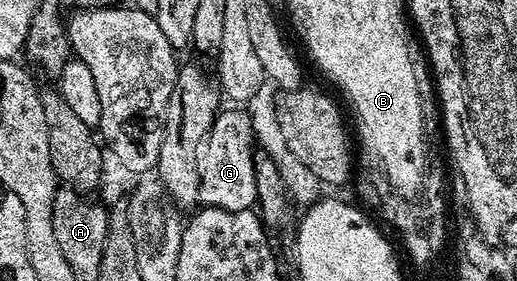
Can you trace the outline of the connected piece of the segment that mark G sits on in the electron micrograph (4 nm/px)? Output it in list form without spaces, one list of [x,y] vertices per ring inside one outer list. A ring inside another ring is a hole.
[[[238,106],[219,111],[201,162],[202,181],[200,182],[200,201],[207,208],[219,208],[228,212],[245,212],[255,207],[256,170],[254,169],[254,124],[250,116]]]

